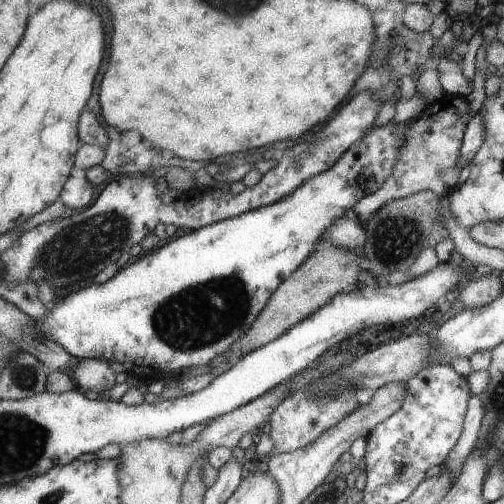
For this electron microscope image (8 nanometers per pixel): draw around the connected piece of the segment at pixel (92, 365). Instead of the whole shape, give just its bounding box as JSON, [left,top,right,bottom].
[73,359,117,394]

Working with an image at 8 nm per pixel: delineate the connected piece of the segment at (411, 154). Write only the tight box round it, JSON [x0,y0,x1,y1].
[355,94,474,223]

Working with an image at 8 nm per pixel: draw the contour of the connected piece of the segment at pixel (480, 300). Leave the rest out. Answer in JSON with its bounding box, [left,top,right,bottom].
[456,274,503,309]

